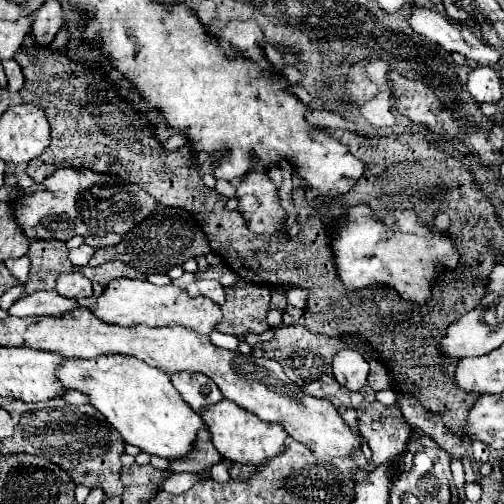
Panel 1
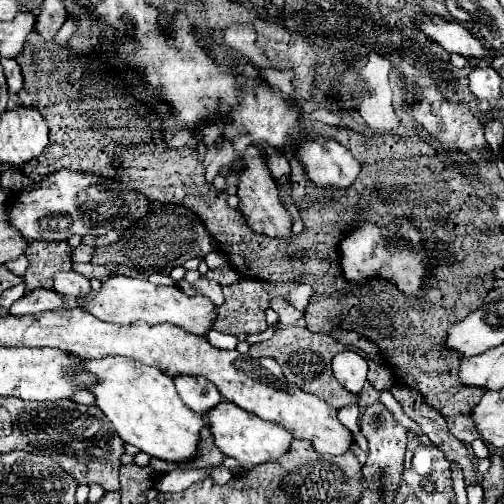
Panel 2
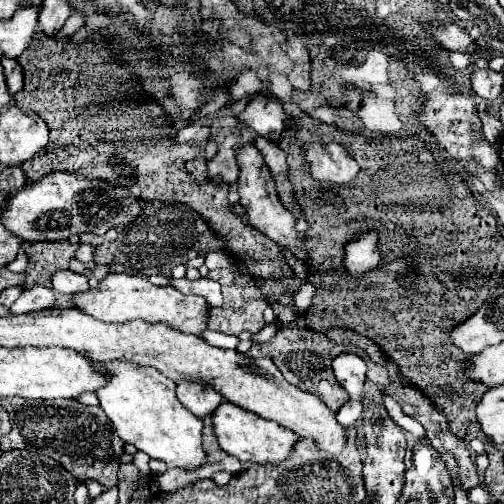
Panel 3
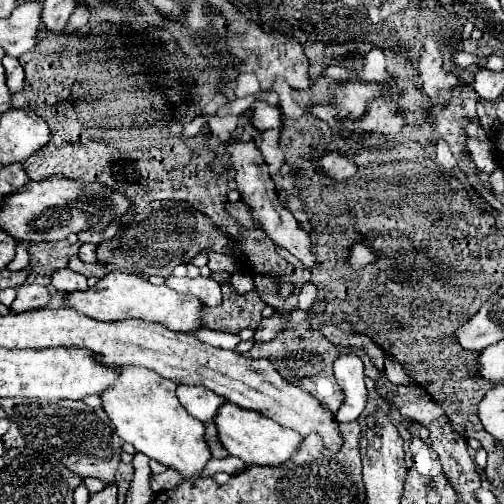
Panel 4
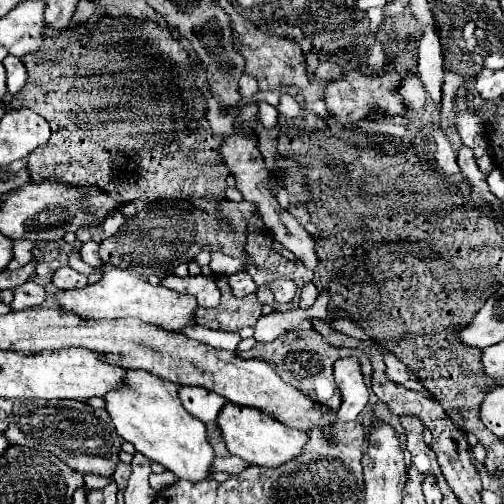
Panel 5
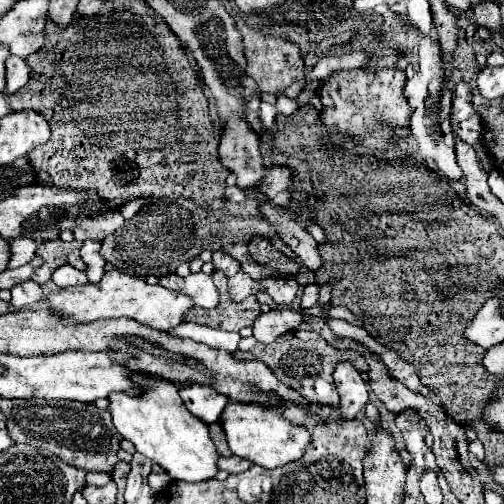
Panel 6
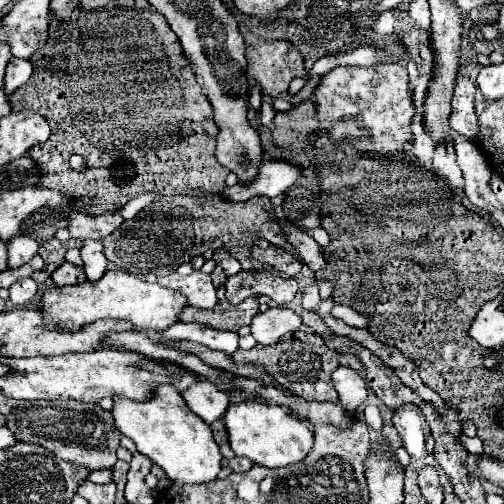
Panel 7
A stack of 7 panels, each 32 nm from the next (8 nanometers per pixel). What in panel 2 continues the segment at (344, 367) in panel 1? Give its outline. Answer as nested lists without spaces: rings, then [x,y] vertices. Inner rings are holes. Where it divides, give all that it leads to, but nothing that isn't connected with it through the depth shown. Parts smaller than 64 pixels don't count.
[[[352,350],[338,352],[338,356],[332,360],[332,370],[336,380],[352,394],[360,394],[360,390],[366,384],[366,372],[368,364],[366,360]]]

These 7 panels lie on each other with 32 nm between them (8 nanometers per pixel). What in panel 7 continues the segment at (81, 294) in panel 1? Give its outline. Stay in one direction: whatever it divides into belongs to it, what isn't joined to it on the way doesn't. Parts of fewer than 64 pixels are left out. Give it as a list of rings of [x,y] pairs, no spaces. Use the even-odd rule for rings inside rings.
[[[64,262],[62,266],[58,266],[52,274],[52,280],[56,286],[70,286],[70,284],[82,284],[86,282],[86,274],[82,268],[76,268],[70,262]]]

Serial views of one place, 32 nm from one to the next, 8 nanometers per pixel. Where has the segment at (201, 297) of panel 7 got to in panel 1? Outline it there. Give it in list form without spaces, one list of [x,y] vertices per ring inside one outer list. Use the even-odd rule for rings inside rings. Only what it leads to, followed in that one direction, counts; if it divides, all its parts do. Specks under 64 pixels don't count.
[[[198,280],[198,282],[194,282],[190,286],[190,294],[192,296],[208,296],[216,304],[224,304],[224,300],[226,300],[224,286],[216,280]]]

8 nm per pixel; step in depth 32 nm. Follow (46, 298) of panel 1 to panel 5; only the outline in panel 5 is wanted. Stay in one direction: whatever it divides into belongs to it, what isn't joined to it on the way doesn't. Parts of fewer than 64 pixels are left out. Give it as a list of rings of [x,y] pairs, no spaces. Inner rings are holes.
[[[24,282],[14,288],[14,302],[10,304],[12,310],[26,310],[40,306],[46,300],[46,290],[34,282]]]

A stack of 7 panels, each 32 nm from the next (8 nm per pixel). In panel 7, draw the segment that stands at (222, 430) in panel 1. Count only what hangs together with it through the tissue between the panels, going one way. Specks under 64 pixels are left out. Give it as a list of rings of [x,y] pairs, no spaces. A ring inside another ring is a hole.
[[[258,400],[230,404],[224,414],[224,426],[228,432],[232,452],[236,456],[246,456],[254,464],[266,468],[280,468],[300,462],[312,448],[312,440],[314,440],[314,432],[310,424],[306,424],[304,420],[290,418],[286,410],[280,406],[264,404]]]

